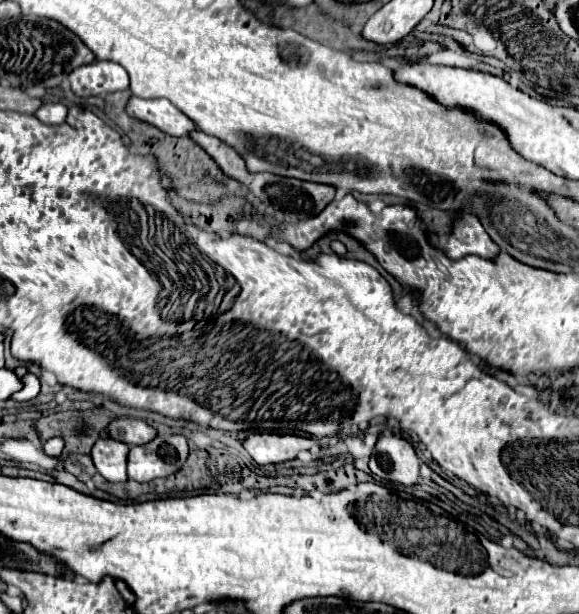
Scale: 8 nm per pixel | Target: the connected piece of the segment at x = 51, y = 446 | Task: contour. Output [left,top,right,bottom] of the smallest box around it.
[43,437,63,457]

